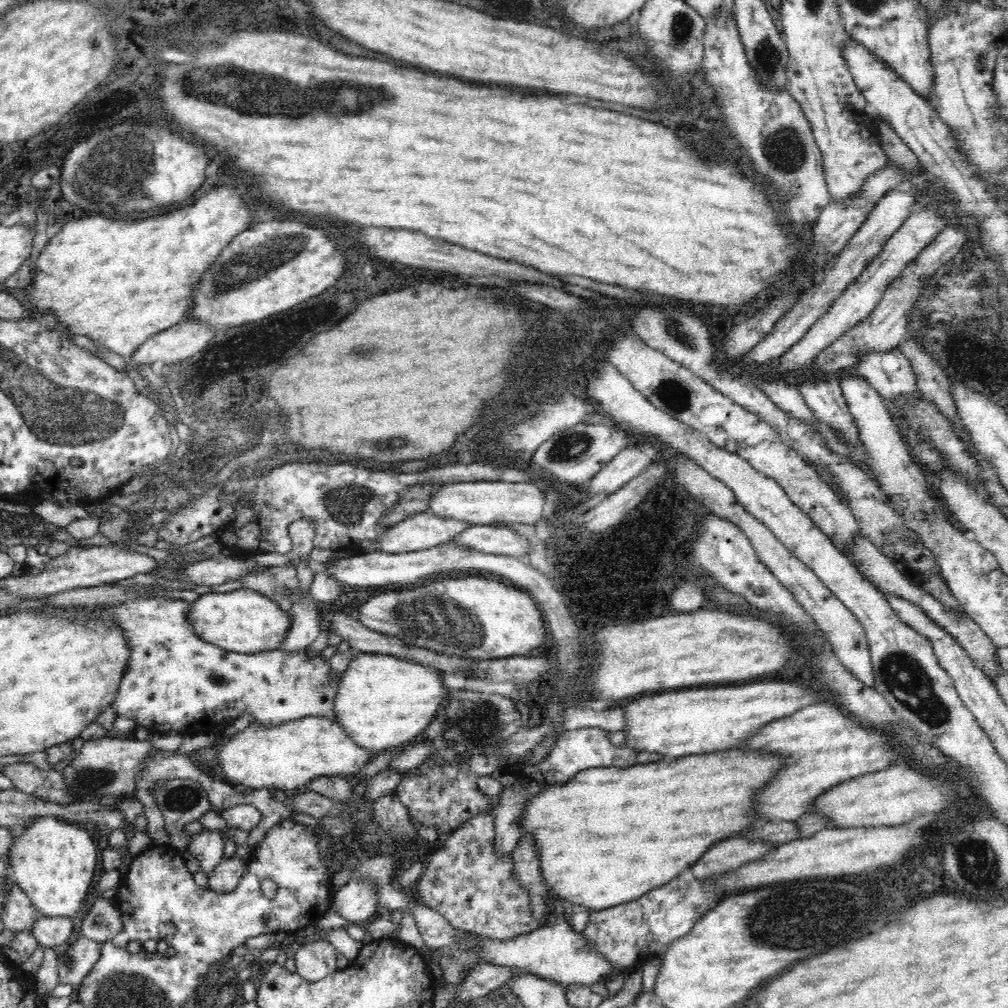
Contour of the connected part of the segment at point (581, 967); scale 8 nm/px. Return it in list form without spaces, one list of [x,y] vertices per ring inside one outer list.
[[[562,902],[563,910],[558,916],[556,924],[540,926],[536,930],[513,936],[509,939],[490,939],[478,935],[479,943],[475,948],[477,956],[486,963],[506,968],[515,968],[538,978],[559,982],[567,989],[572,984],[584,984],[591,986],[600,980],[606,981],[608,976],[616,973],[611,964],[603,956],[600,956],[587,942],[581,933],[577,933],[564,918],[564,908],[570,906],[568,902]]]

